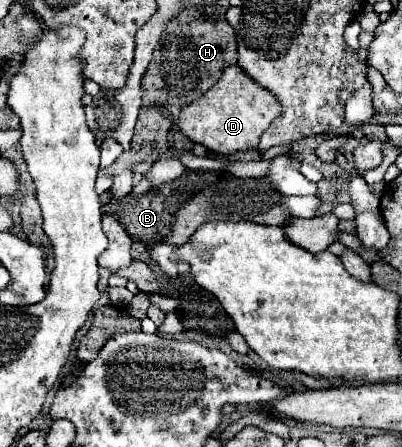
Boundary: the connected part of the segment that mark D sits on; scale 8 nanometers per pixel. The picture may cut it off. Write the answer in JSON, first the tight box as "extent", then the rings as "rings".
{"extent":[180,64,282,154],"rings":[[[238,64],[228,66],[220,80],[198,100],[182,108],[180,132],[196,144],[206,146],[214,154],[234,154],[256,150],[262,132],[282,112],[282,106],[270,90],[254,82]]]}

